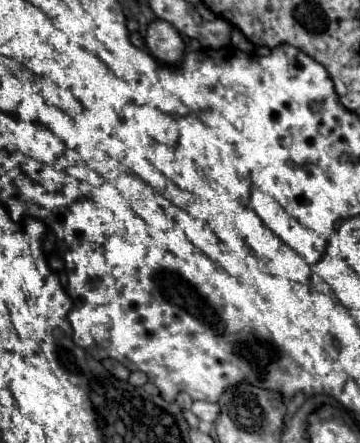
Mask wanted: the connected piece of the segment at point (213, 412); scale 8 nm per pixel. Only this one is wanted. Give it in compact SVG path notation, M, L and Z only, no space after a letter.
M193 401L191 411L201 419L201 421L209 421L213 423L219 415L219 405L217 403L205 403L205 401Z

